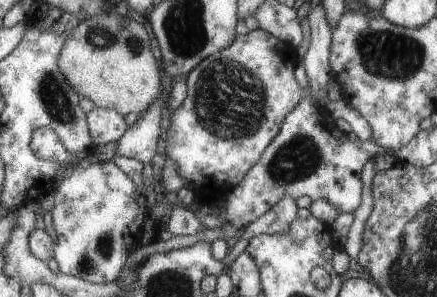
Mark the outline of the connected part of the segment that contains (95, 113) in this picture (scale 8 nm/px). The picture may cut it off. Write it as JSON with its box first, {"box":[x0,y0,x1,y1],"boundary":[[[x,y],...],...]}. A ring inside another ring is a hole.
{"box":[87,107,128,147],"boundary":[[[95,107],[87,114],[90,138],[96,147],[116,142],[128,128],[124,116],[110,108]]]}

